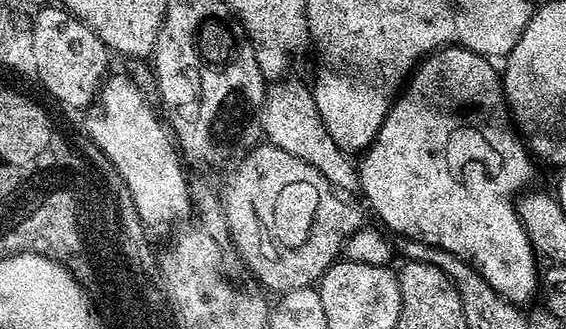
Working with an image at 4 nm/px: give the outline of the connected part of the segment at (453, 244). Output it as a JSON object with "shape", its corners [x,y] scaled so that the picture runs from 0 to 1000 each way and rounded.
{"shape":[[[811,140],[781,146],[777,155],[767,158],[763,167],[753,173],[751,182],[742,185],[735,216],[728,222],[710,277],[693,307],[693,331],[682,347],[682,359],[675,371],[675,395],[668,395],[661,432],[654,447],[643,453],[640,471],[634,477],[634,581],[638,587],[643,584],[645,602],[650,605],[652,623],[648,620],[648,629],[652,635],[657,629],[664,641],[666,663],[680,684],[671,681],[687,708],[701,705],[707,723],[744,729],[760,748],[779,754],[809,784],[825,790],[836,815],[845,821],[845,833],[852,833],[852,845],[859,845],[859,857],[866,857],[866,869],[882,900],[894,906],[905,924],[926,930],[926,921],[938,900],[945,903],[951,888],[951,815],[947,827],[951,769],[942,754],[936,723],[929,711],[926,678],[919,672],[919,657],[912,647],[912,605],[915,590],[924,587],[938,562],[933,556],[945,541],[951,498],[931,435],[913,410],[906,380],[901,374],[899,356],[894,350],[894,307],[890,301],[887,243],[880,228],[878,210],[876,219],[869,210],[869,195],[871,185],[864,173],[848,170],[843,158],[832,158],[827,146]]]}

